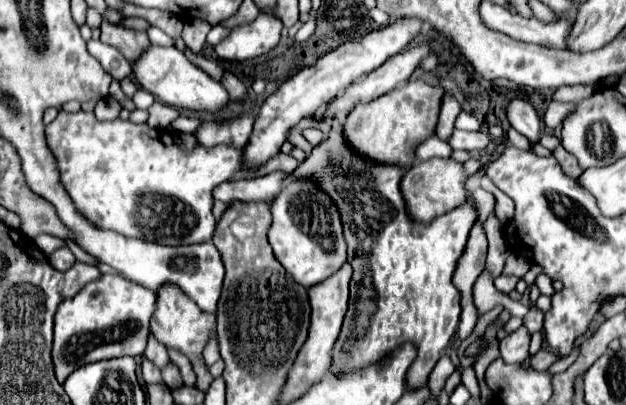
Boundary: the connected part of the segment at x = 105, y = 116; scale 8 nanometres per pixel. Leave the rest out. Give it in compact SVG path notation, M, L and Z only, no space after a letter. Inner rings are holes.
M107 96L107 100L101 100L95 106L97 120L115 120L115 118L119 118L119 112L121 112L121 104L111 96Z

